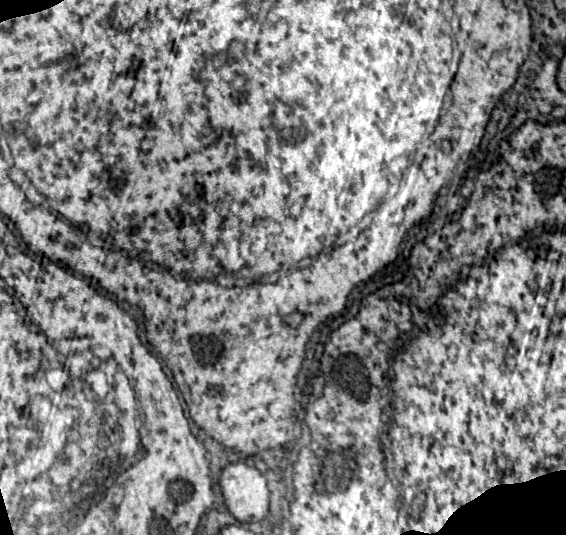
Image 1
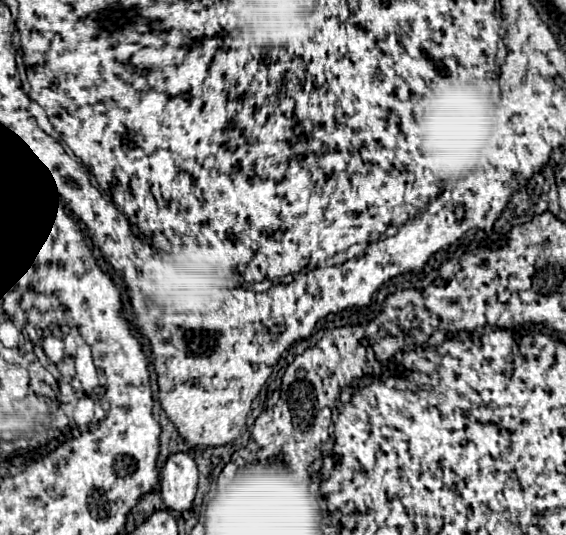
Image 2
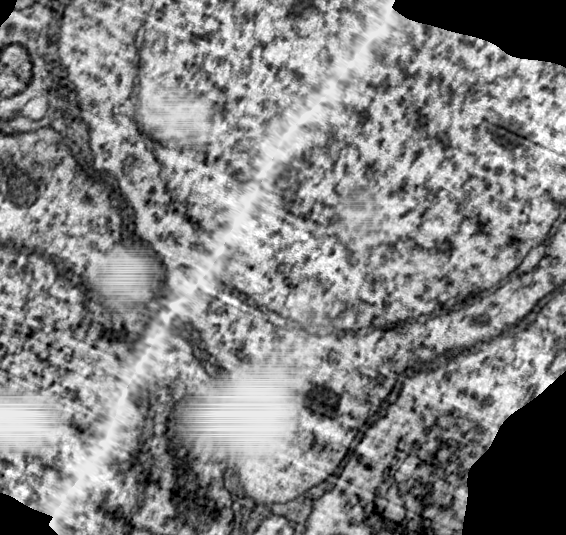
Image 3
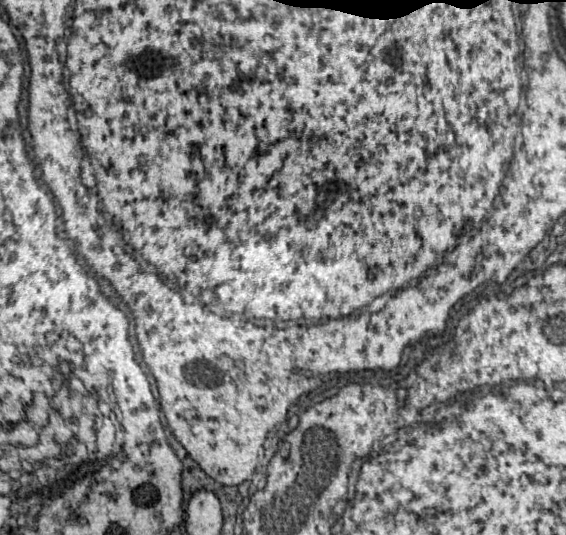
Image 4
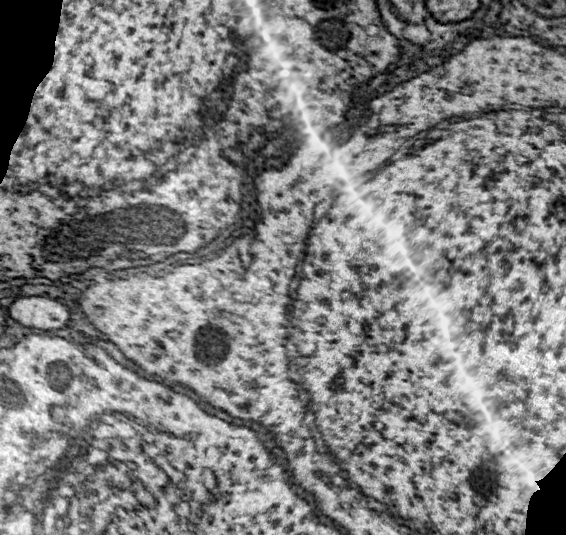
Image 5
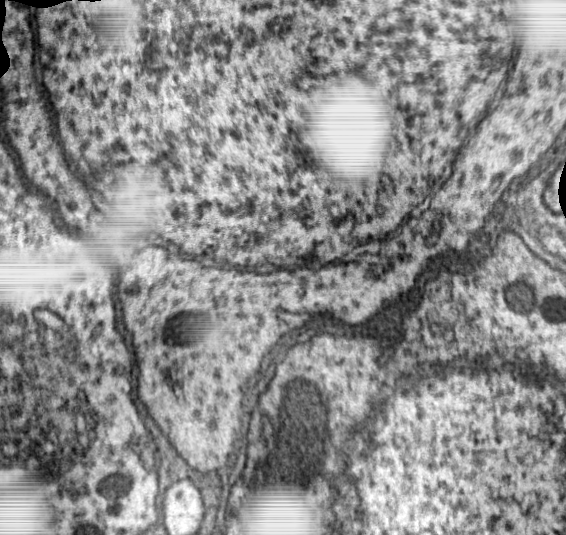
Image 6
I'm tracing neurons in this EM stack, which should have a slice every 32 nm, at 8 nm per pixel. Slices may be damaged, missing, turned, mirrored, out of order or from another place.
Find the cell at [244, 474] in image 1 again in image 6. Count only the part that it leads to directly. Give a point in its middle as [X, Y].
[183, 508]

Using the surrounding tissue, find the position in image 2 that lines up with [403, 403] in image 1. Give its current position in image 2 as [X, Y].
[340, 436]

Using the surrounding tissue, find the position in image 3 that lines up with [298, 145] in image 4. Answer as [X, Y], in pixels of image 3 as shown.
[340, 149]

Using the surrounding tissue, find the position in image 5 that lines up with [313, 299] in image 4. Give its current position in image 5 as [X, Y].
[319, 271]

